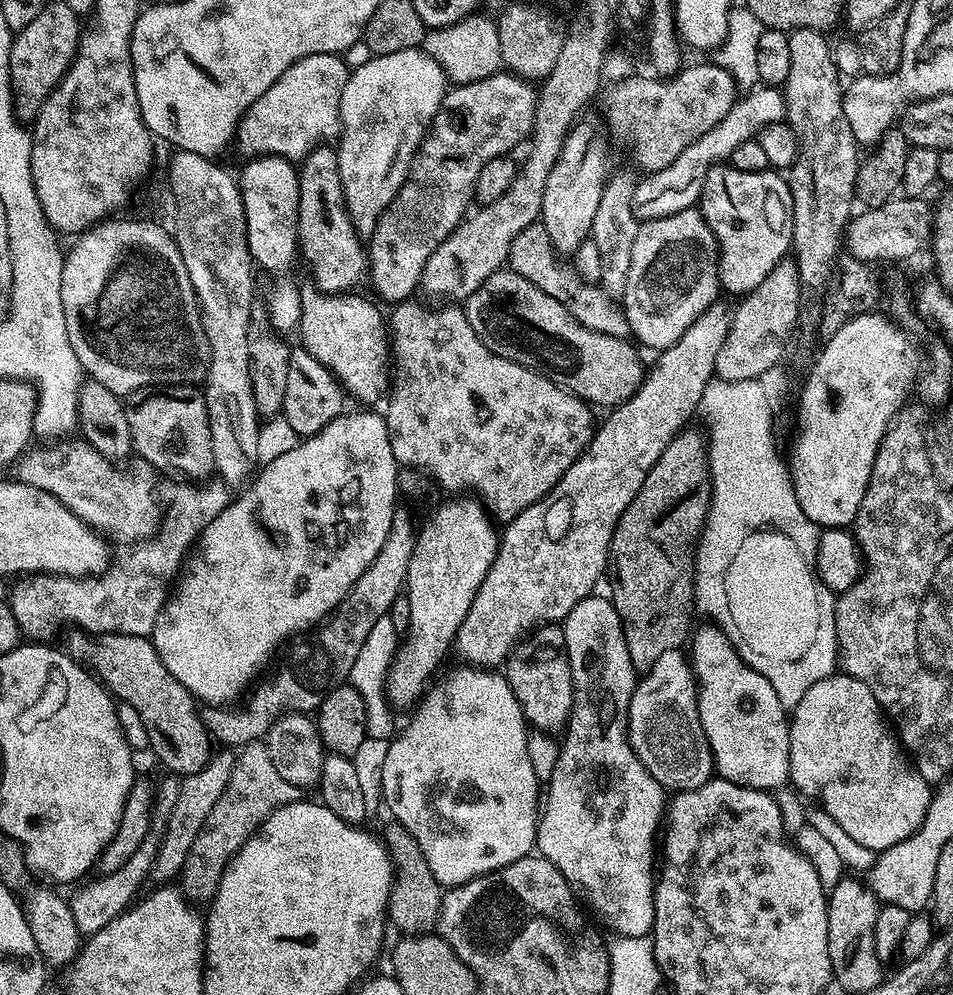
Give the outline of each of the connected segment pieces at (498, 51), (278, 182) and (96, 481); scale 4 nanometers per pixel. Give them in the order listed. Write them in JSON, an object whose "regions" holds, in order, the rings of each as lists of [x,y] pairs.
{"regions":[[[[473,14],[465,20],[459,20],[445,28],[434,28],[424,33],[422,51],[438,66],[442,66],[444,75],[453,85],[478,82],[490,78],[502,68],[502,46],[498,40],[498,24],[488,16]]],[[[257,157],[248,164],[238,172],[248,249],[259,267],[261,264],[272,275],[284,276],[298,260],[299,171],[293,161],[280,157]]],[[[56,442],[53,448],[36,448],[25,451],[15,465],[15,479],[24,484],[34,486],[38,490],[44,490],[46,494],[54,494],[58,502],[62,502],[79,520],[85,520],[91,528],[107,534],[109,537],[117,536],[127,542],[143,542],[151,540],[157,535],[162,523],[162,504],[156,496],[140,480],[127,476],[123,467],[117,466],[113,461],[106,459],[87,442],[80,444],[64,444],[68,442]]]]}

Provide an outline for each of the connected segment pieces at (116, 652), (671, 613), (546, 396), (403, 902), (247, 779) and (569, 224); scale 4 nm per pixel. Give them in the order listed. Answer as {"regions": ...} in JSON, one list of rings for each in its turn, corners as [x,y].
{"regions":[[[[81,630],[72,633],[67,651],[87,665],[117,701],[125,700],[136,711],[153,754],[168,767],[167,771],[183,778],[202,770],[213,754],[214,741],[208,735],[197,701],[188,688],[166,670],[151,639],[122,633],[97,636]]],[[[685,430],[672,439],[666,450],[662,450],[662,458],[658,458],[646,474],[642,490],[638,490],[634,502],[630,502],[622,518],[618,518],[608,547],[610,580],[612,576],[610,599],[620,616],[626,650],[630,650],[630,662],[637,673],[647,674],[666,650],[683,645],[683,640],[685,643],[693,631],[692,614],[696,603],[693,545],[700,538],[711,501],[712,482],[709,480],[705,439]]],[[[397,303],[393,307],[396,309],[392,312],[392,318],[390,316],[390,345],[391,355],[394,357],[394,371],[391,373],[391,387],[386,397],[386,419],[390,446],[394,450],[397,465],[419,469],[428,476],[432,475],[448,494],[475,494],[488,509],[488,515],[493,521],[507,522],[518,518],[522,510],[543,498],[560,481],[562,474],[566,474],[566,470],[570,470],[574,461],[587,450],[594,431],[593,409],[587,400],[555,384],[551,376],[543,376],[518,362],[510,362],[510,358],[502,358],[491,352],[474,334],[474,326],[470,326],[467,311],[463,307],[436,308],[431,312],[420,304],[412,303]]],[[[389,822],[382,831],[382,839],[394,857],[394,883],[388,896],[387,914],[391,927],[393,924],[400,934],[431,933],[440,918],[445,889],[434,878],[430,866],[426,866],[426,858],[406,826]]],[[[253,742],[243,745],[234,762],[230,780],[222,790],[222,798],[218,798],[214,810],[210,810],[206,822],[202,822],[202,830],[198,830],[198,838],[194,838],[190,854],[186,854],[186,862],[178,877],[180,891],[189,901],[198,900],[202,906],[211,902],[234,853],[256,834],[271,812],[287,804],[296,803],[301,796],[301,789],[286,782],[286,778],[278,774],[274,762],[270,760],[267,743]]],[[[580,118],[575,121],[568,132],[568,137],[565,138],[560,157],[546,180],[539,219],[546,226],[546,234],[550,234],[550,242],[560,254],[579,253],[582,245],[591,237],[594,213],[598,211],[598,202],[602,199],[602,190],[610,172],[608,170],[610,136],[605,125],[597,120]]]]}

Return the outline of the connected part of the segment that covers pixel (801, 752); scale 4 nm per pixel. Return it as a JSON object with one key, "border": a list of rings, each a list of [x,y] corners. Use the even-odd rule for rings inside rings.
{"border":[[[833,674],[814,682],[796,708],[791,709],[788,721],[790,734],[791,787],[801,797],[809,796],[812,802],[824,809],[854,842],[866,846],[874,854],[884,852],[890,846],[910,838],[922,826],[926,810],[934,795],[933,785],[916,769],[906,755],[899,739],[894,735],[884,709],[870,694],[866,682],[847,674]]]}

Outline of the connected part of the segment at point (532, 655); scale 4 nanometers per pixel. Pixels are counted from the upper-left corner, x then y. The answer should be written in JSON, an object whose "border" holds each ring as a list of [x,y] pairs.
{"border":[[[559,623],[533,628],[508,655],[506,675],[514,698],[522,706],[525,721],[535,731],[556,734],[567,725],[572,714],[572,671],[564,630]]]}

